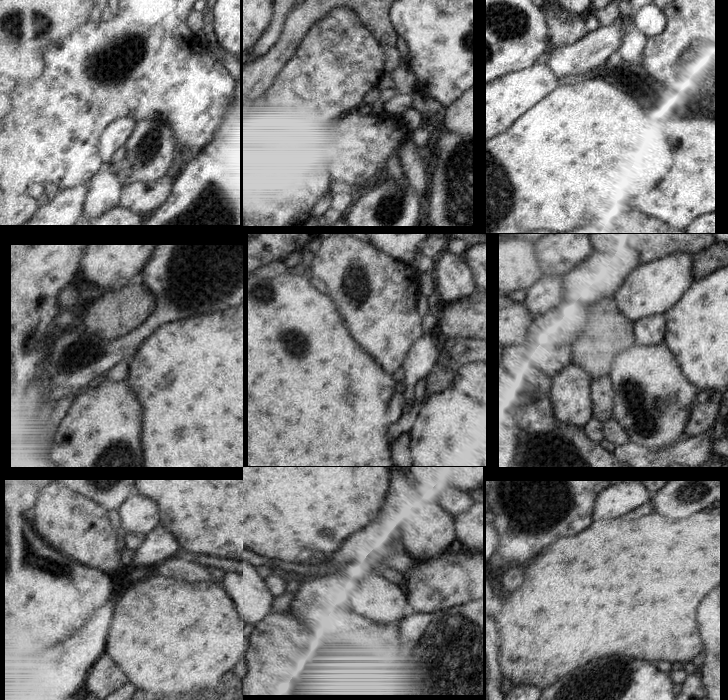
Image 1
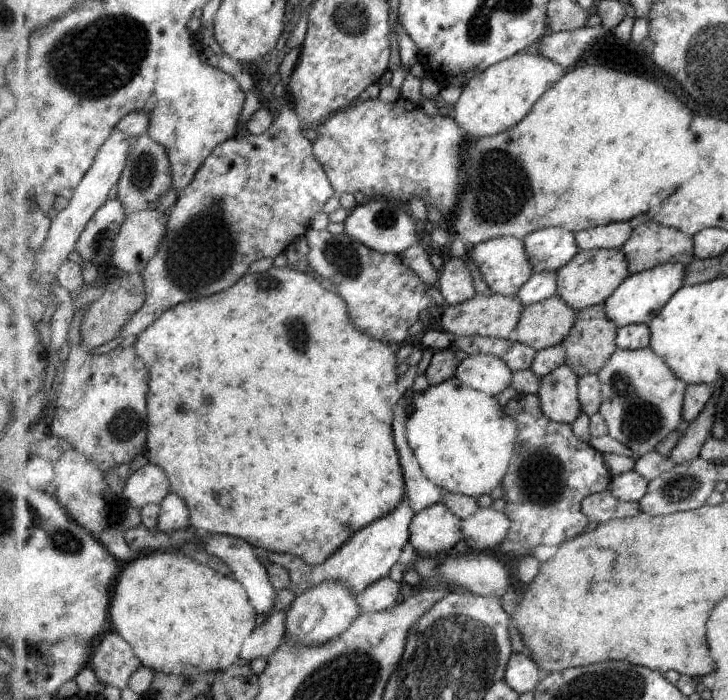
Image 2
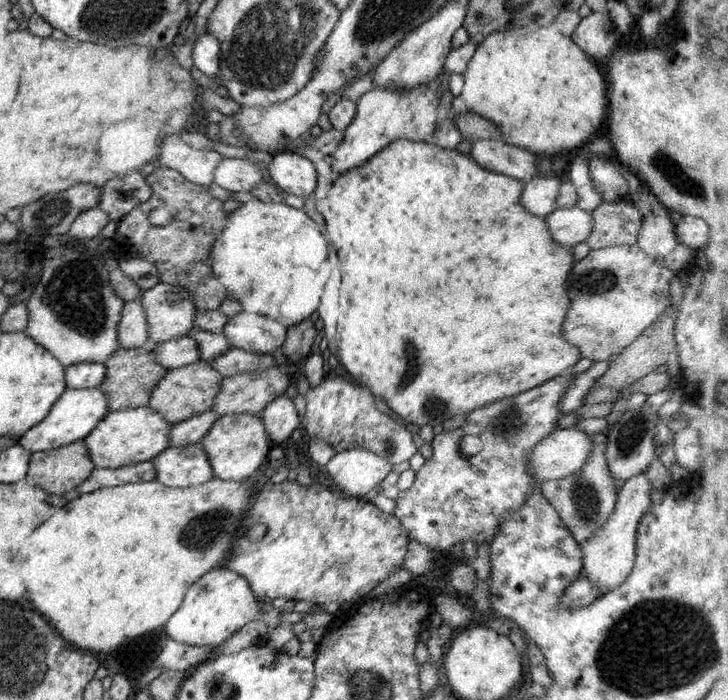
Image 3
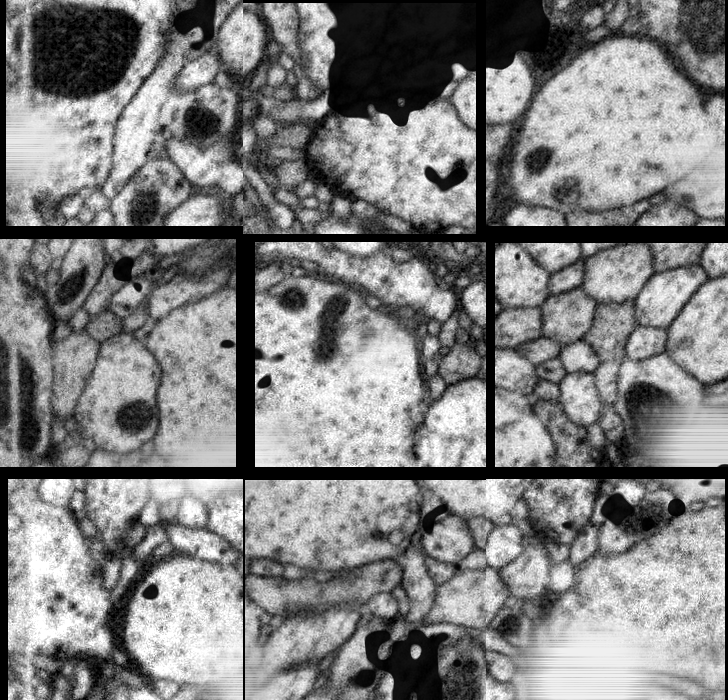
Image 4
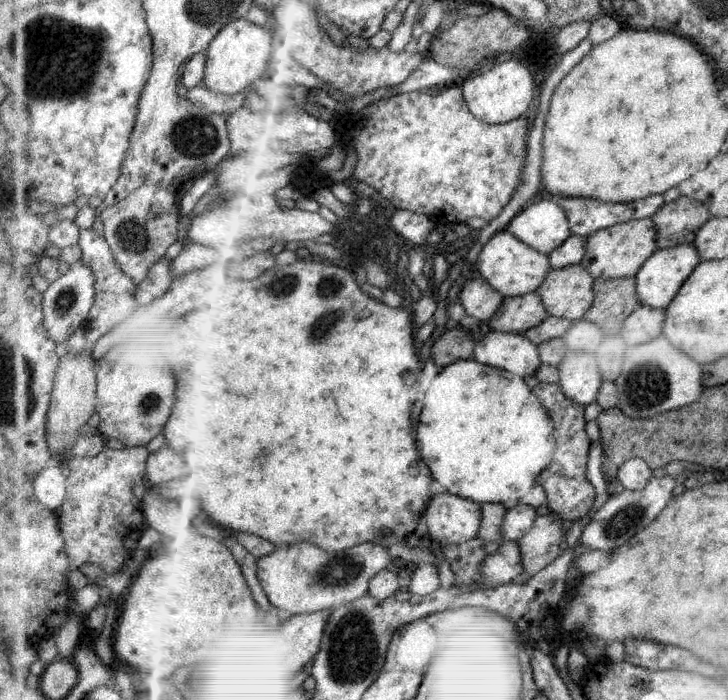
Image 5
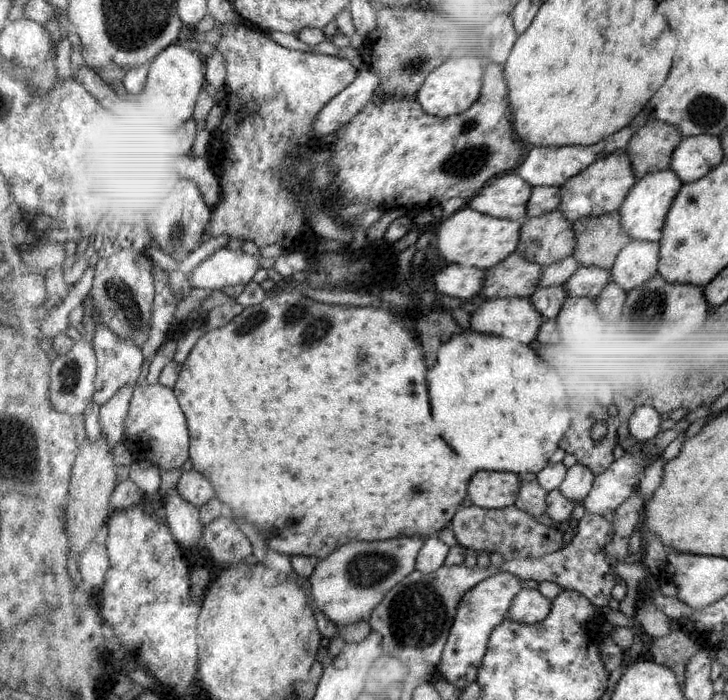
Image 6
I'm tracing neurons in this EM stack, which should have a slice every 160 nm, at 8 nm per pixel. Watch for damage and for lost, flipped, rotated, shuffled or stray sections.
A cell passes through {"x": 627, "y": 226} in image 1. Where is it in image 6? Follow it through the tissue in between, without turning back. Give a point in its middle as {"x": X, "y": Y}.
{"x": 653, "y": 146}

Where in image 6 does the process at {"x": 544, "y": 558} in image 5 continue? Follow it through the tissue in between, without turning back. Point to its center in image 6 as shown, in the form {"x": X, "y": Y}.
{"x": 580, "y": 481}

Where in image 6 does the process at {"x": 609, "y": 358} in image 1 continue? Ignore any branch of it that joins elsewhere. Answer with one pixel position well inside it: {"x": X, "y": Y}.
{"x": 603, "y": 237}

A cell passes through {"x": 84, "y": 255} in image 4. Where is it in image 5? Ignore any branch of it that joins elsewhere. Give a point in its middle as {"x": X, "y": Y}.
{"x": 67, "y": 304}

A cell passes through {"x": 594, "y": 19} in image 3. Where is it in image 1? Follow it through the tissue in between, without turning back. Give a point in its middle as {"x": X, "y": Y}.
{"x": 107, "y": 677}

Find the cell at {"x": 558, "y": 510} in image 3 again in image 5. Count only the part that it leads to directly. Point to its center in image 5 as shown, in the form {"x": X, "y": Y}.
{"x": 140, "y": 230}

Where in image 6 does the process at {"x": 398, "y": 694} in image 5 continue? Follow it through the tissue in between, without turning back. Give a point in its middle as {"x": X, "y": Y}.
{"x": 484, "y": 608}

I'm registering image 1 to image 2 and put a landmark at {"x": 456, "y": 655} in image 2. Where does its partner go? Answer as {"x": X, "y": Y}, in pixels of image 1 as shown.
{"x": 457, "y": 663}

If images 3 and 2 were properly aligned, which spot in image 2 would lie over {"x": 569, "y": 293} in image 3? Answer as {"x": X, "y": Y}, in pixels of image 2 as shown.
{"x": 155, "y": 409}

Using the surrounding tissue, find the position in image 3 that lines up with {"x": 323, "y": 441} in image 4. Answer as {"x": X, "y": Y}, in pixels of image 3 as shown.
{"x": 408, "y": 268}

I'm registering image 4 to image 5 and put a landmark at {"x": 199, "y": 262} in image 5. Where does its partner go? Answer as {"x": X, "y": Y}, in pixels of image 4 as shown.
{"x": 191, "y": 261}

